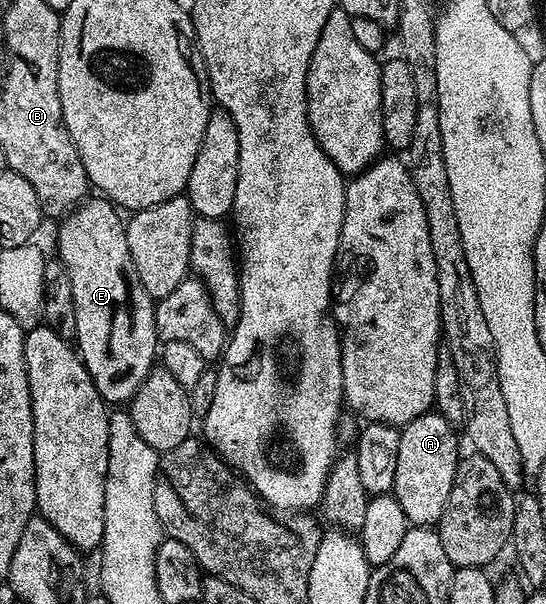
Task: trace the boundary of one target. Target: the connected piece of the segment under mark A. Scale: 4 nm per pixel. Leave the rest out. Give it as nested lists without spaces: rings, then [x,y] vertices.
[[[432,409],[413,421],[404,423],[399,433],[397,449],[397,481],[394,497],[405,512],[408,524],[431,527],[438,524],[441,513],[449,501],[453,489],[453,477],[461,458],[456,428],[444,415]]]

